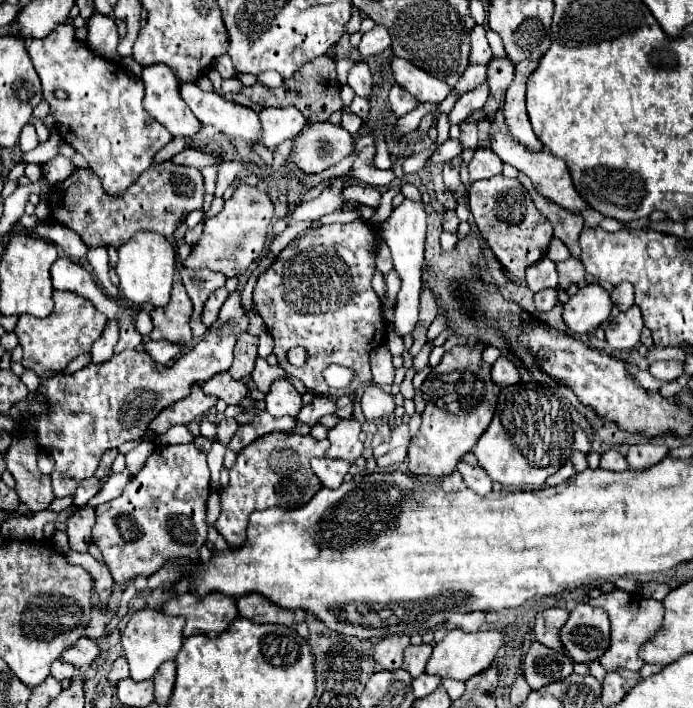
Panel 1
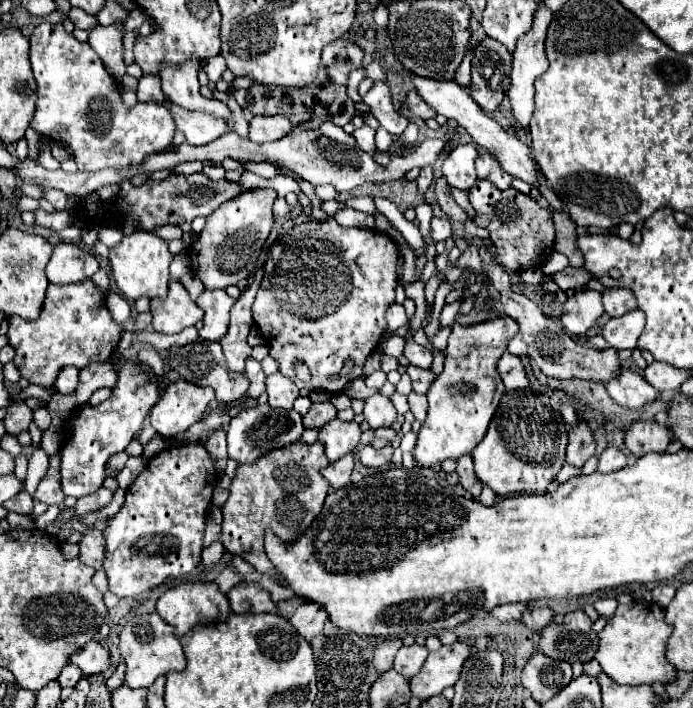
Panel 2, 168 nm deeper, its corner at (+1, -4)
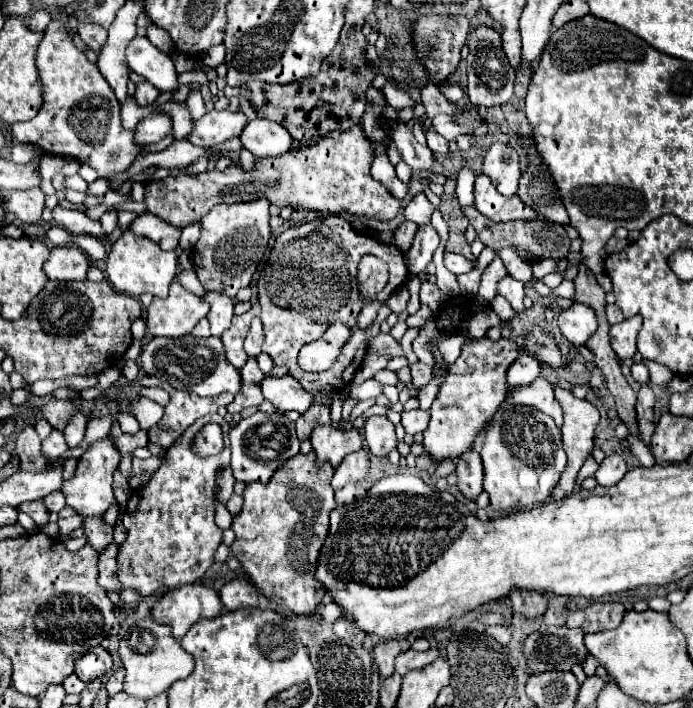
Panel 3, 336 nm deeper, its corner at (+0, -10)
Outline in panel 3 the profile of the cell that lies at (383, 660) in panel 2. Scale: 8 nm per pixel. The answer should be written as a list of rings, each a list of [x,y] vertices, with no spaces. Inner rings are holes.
[[[386,640],[386,642],[380,642],[380,644],[374,646],[372,658],[374,658],[374,662],[378,664],[382,678],[394,674],[394,658],[396,658],[400,652],[408,650],[408,648],[410,648],[408,640]]]

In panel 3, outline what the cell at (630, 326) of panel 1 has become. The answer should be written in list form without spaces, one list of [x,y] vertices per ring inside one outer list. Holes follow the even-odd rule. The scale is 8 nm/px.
[[[632,316],[610,328],[610,344],[618,354],[618,358],[632,358],[636,354],[636,336],[638,336],[640,324],[642,324],[642,318]]]

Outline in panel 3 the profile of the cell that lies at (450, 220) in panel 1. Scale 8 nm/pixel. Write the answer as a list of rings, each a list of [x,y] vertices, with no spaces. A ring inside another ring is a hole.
[[[426,224],[426,226],[418,226],[418,232],[414,236],[414,242],[410,246],[410,250],[406,252],[406,264],[408,264],[408,270],[416,276],[420,276],[428,262],[432,260],[436,248],[440,246],[440,236],[438,232]]]

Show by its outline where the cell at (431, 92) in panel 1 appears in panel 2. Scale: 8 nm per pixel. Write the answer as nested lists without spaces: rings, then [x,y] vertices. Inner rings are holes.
[[[411,74],[411,82],[413,82],[417,94],[425,100],[427,106],[431,106],[437,114],[441,114],[445,118],[457,120],[471,134],[471,138],[473,138],[475,144],[479,144],[481,148],[485,148],[487,152],[491,152],[497,158],[499,166],[507,174],[511,174],[515,178],[521,178],[523,182],[539,188],[539,178],[537,178],[539,166],[533,162],[531,148],[525,142],[521,142],[517,136],[513,136],[513,134],[509,136],[507,130],[503,130],[499,126],[499,122],[495,122],[483,110],[479,110],[479,106],[475,106],[473,98],[469,96],[469,92],[463,86],[459,86],[457,82],[435,82],[433,78],[419,78],[417,74]]]

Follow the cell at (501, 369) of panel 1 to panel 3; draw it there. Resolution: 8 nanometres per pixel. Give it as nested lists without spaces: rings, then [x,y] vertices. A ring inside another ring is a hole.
[[[522,354],[510,368],[508,368],[508,386],[520,386],[520,384],[530,384],[532,380],[536,380],[542,372],[542,364],[534,358],[534,356],[526,356]]]

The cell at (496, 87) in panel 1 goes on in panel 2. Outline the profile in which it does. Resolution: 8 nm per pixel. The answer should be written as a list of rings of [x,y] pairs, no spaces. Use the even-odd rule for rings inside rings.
[[[483,38],[473,58],[471,96],[487,114],[493,114],[507,96],[507,88],[511,84],[509,74],[511,54],[507,48],[493,38]]]

